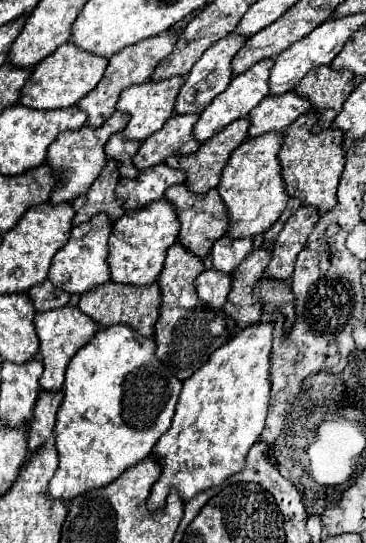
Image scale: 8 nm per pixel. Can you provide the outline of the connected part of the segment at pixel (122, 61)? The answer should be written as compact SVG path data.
M167 30L167 32L161 32L159 36L153 36L151 40L143 40L143 42L139 42L139 44L135 44L135 48L125 48L123 52L117 52L115 56L111 56L109 66L107 66L105 76L103 76L103 82L99 82L97 88L93 88L93 90L89 92L89 96L85 96L85 98L77 104L81 110L85 110L85 112L89 114L87 124L93 126L93 128L99 128L99 126L115 112L115 104L117 104L121 92L123 92L125 88L133 86L133 84L143 84L143 82L147 82L147 80L151 78L151 74L155 72L157 64L159 64L167 54L173 52L173 48L175 48L175 44L177 44L177 38L179 38L177 32Z

